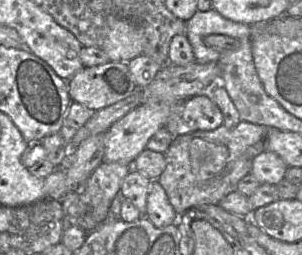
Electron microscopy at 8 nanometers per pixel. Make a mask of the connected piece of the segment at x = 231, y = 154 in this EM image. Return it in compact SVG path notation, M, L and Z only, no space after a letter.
M240 121L233 128L221 125L211 131L199 130L175 137L165 152L165 169L157 181L177 215L180 217L187 210L203 205L218 205L223 197L235 192L239 181L250 173L254 158L265 151L267 128L269 127Z

